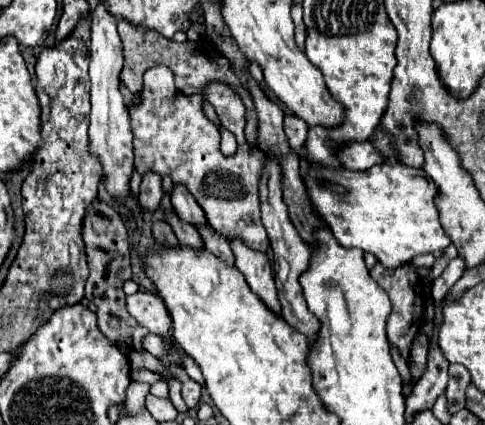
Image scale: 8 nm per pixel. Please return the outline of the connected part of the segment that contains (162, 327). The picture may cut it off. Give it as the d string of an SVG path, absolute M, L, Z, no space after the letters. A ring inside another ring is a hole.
M138 291L130 297L126 297L126 303L128 303L130 315L142 327L146 327L150 333L158 333L158 335L170 333L172 321L170 321L168 309L164 307L164 303L158 295L148 293L148 291Z

